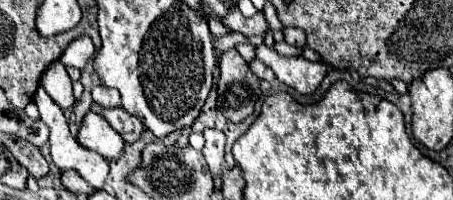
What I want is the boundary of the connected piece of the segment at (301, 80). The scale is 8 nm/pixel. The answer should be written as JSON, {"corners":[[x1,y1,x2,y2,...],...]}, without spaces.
{"corners":[[266,44,256,46,256,56,274,70,276,78,300,94,312,94,326,76,326,64,310,62,302,56,282,56]]}

